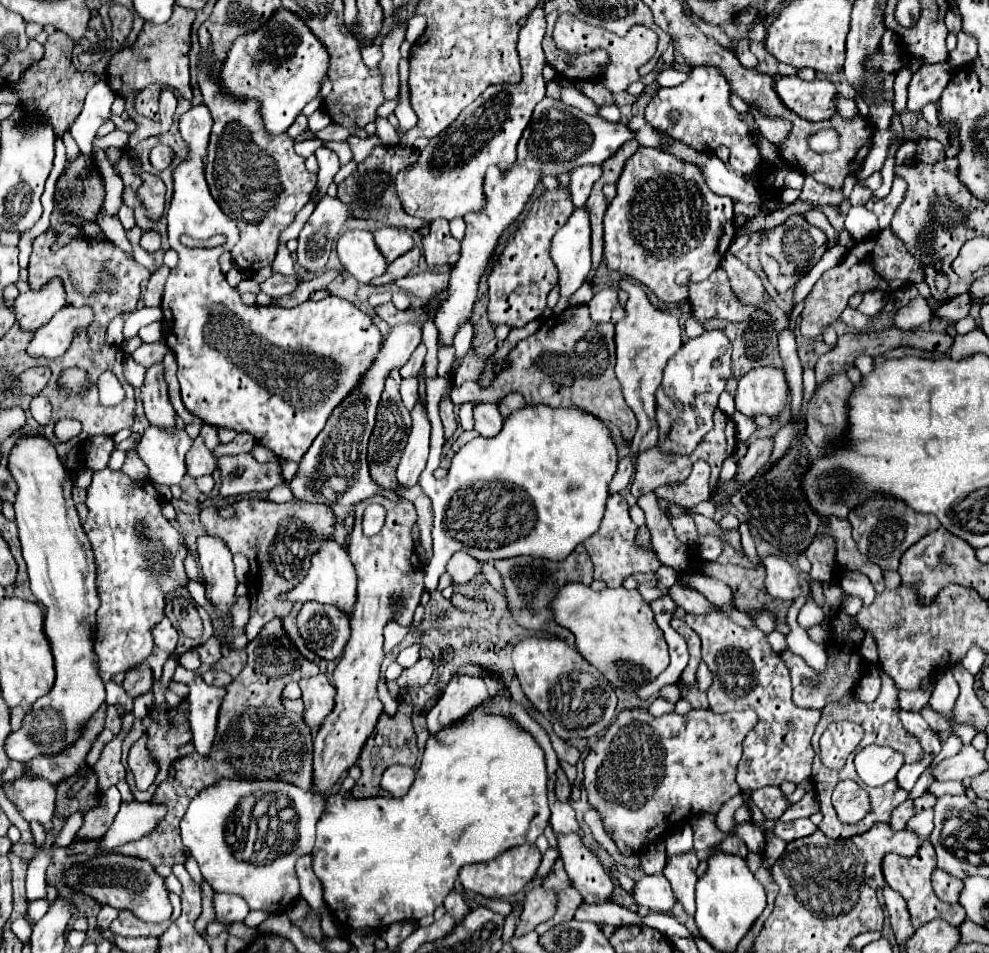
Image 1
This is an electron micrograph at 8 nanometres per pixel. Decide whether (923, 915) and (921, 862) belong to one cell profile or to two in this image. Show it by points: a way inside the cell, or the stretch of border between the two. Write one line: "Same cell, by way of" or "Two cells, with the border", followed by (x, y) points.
Same cell, by way of (919, 889)

